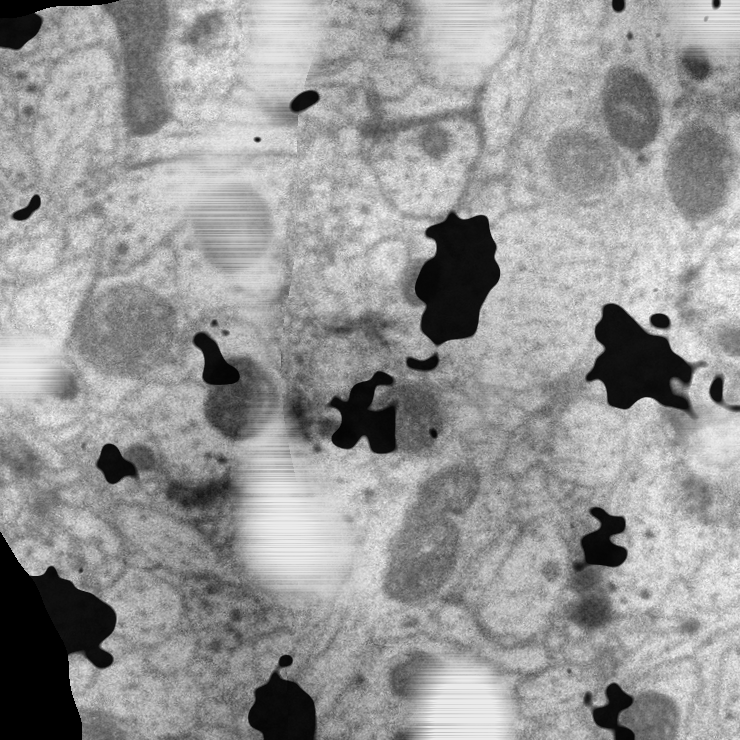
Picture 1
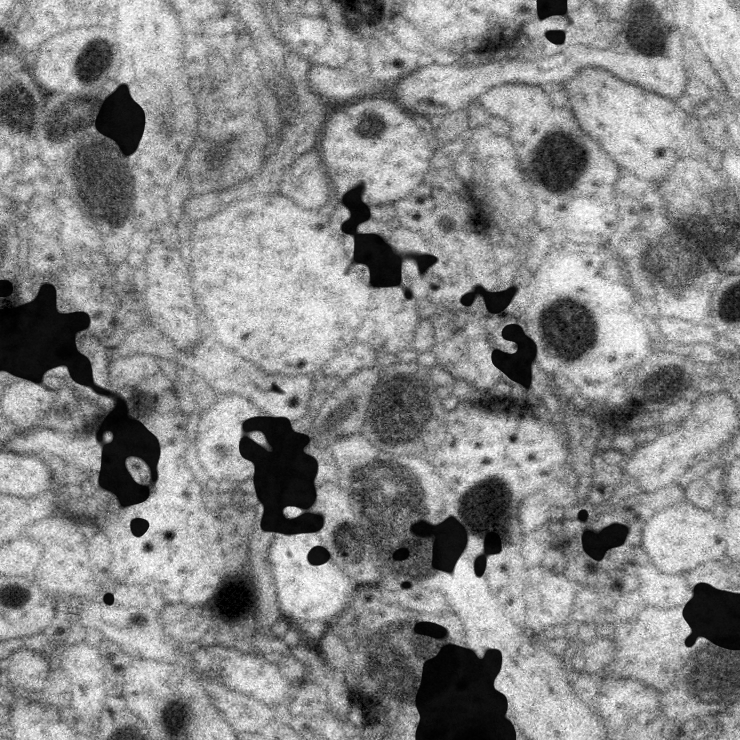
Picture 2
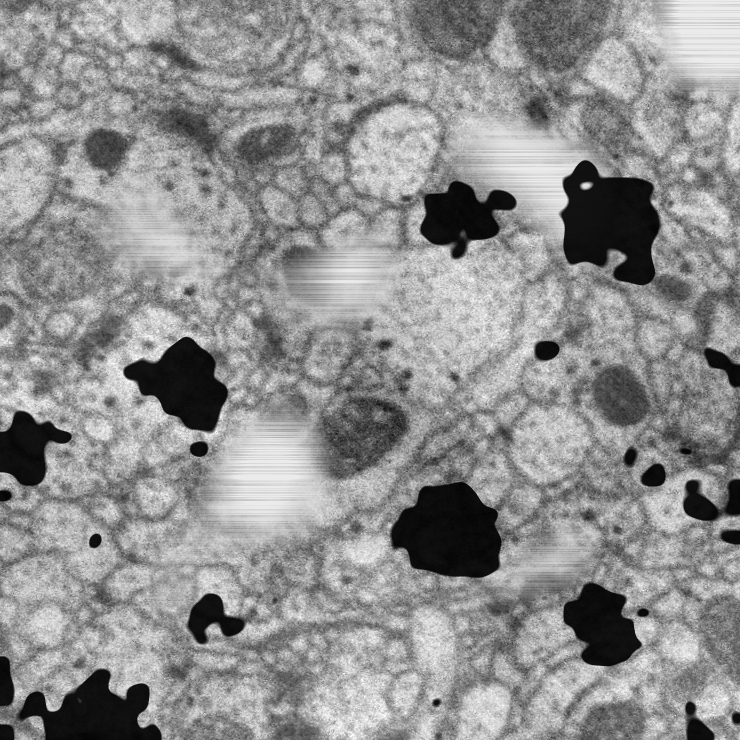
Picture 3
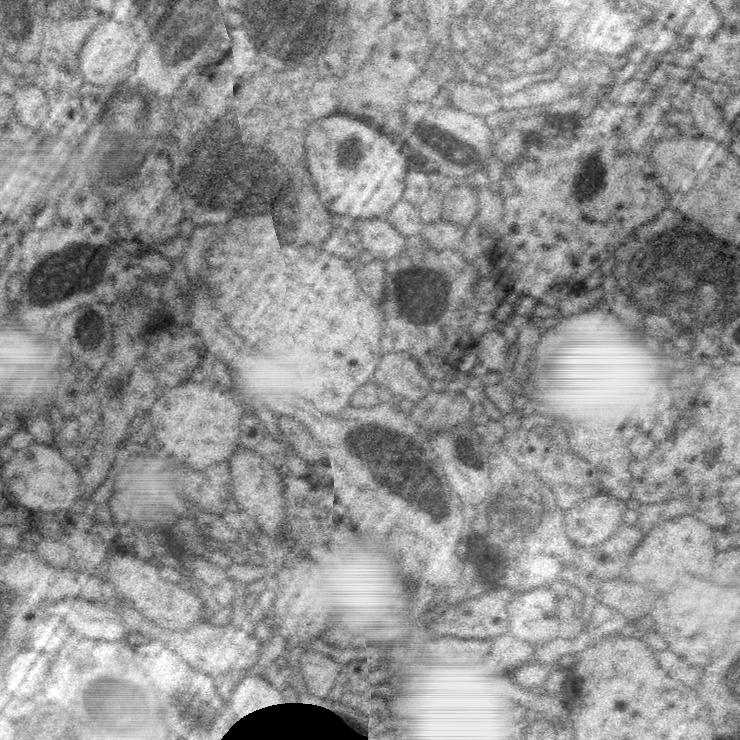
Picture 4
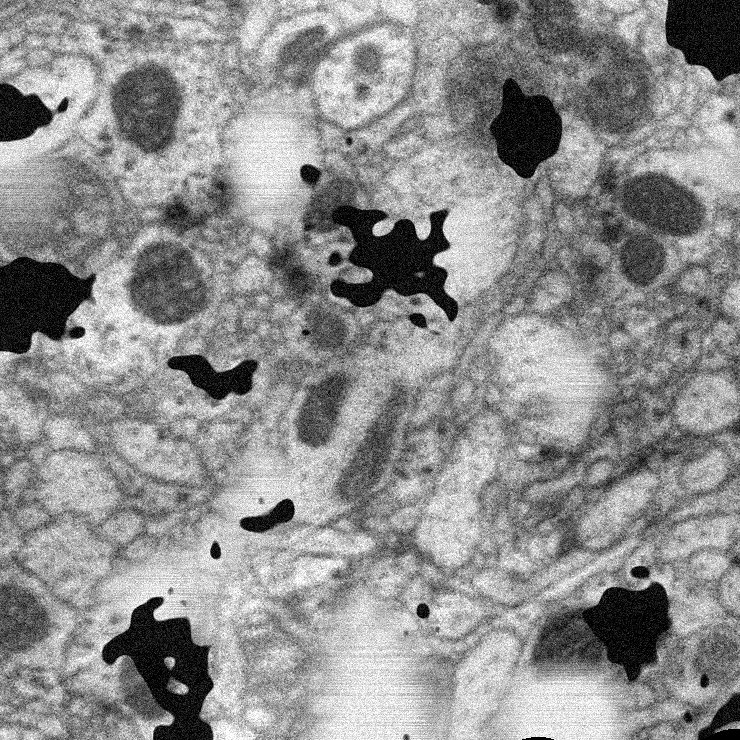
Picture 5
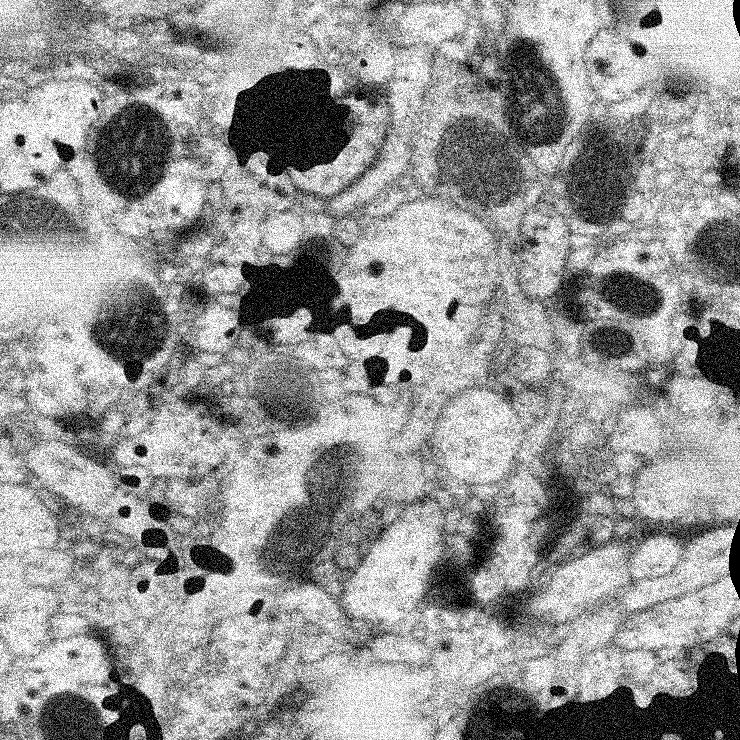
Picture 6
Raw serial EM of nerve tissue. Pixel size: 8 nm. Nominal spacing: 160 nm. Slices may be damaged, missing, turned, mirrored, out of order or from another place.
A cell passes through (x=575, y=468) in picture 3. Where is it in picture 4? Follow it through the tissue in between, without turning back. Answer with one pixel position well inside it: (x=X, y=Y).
(x=199, y=424)

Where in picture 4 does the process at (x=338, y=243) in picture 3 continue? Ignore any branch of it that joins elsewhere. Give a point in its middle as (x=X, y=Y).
(x=376, y=236)

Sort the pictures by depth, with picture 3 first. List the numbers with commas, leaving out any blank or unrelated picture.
3, 4, 5, 6, 1, 2

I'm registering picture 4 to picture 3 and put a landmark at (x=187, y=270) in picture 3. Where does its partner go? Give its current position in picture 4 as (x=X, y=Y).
(x=555, y=288)

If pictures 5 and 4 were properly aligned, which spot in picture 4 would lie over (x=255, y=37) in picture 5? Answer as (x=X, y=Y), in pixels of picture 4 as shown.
(x=467, y=117)

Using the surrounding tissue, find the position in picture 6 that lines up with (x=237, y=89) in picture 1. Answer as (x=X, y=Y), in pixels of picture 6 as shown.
(x=152, y=15)

